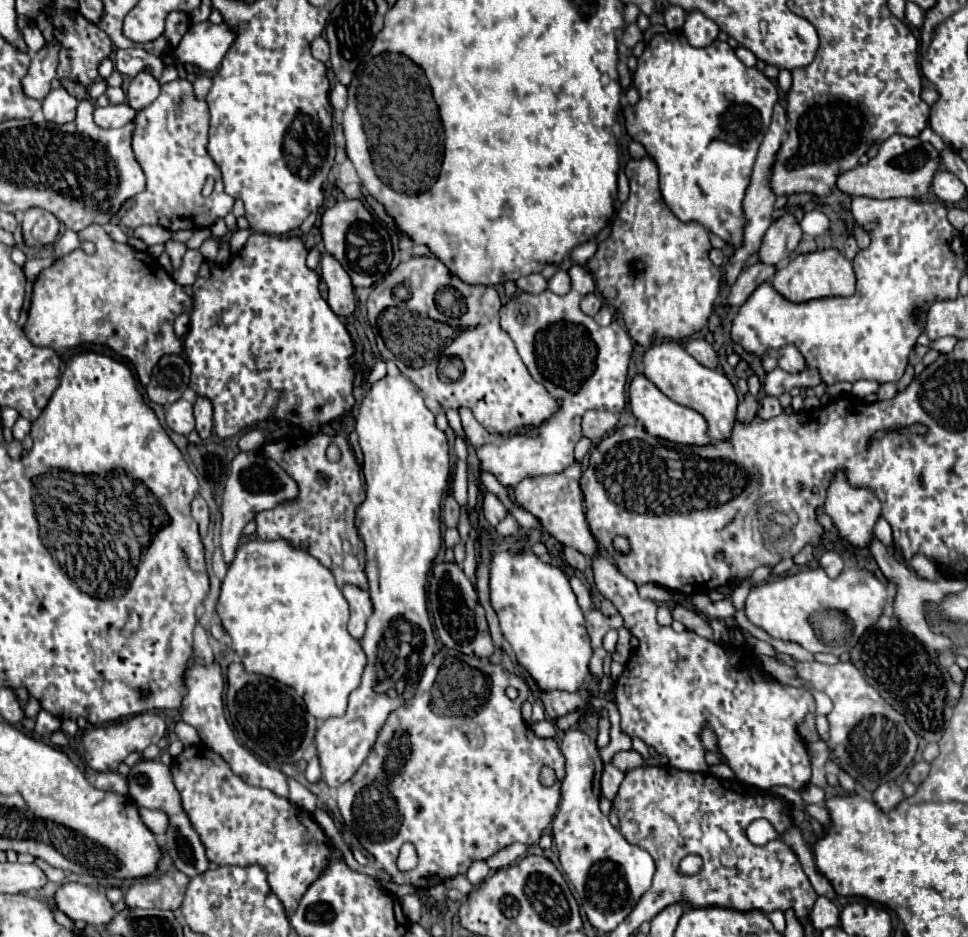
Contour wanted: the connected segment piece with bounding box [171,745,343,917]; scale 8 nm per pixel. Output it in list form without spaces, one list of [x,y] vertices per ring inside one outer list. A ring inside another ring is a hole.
[[[193,745],[183,749],[183,753],[177,755],[171,763],[171,775],[175,787],[181,793],[183,809],[207,849],[207,859],[217,865],[241,865],[241,867],[261,865],[267,871],[267,881],[271,885],[271,891],[283,903],[287,917],[295,913],[301,897],[305,895],[309,885],[317,881],[319,875],[327,869],[331,857],[343,859],[343,853],[333,845],[333,841],[325,835],[325,831],[307,811],[291,803],[289,799],[275,795],[269,789],[247,785],[245,781],[241,781],[241,777],[237,777],[229,769],[229,765],[221,755],[217,755],[205,745]]]

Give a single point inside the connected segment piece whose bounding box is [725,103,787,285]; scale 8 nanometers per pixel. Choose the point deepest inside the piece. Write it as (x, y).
(759, 204)

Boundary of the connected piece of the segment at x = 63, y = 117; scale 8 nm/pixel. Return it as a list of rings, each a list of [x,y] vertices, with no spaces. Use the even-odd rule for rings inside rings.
[[[63,87],[51,89],[51,93],[43,101],[45,119],[51,123],[57,123],[57,125],[73,121],[75,109],[77,109],[77,99],[73,95],[69,95]]]

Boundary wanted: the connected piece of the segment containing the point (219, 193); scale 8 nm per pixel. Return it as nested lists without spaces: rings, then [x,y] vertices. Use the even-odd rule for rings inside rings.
[[[175,79],[171,83],[165,83],[161,87],[161,95],[141,113],[135,117],[135,131],[133,131],[133,153],[147,177],[147,187],[143,193],[135,195],[133,207],[125,211],[121,217],[121,225],[129,229],[137,229],[139,225],[161,225],[169,231],[179,231],[179,229],[205,229],[211,227],[217,217],[225,217],[227,211],[233,209],[233,197],[229,197],[223,191],[223,181],[221,181],[221,171],[209,157],[205,145],[207,145],[207,131],[209,131],[209,107],[205,99],[199,99],[193,91],[193,83],[187,79]],[[207,175],[215,177],[215,189],[209,199],[201,195],[203,183]]]

